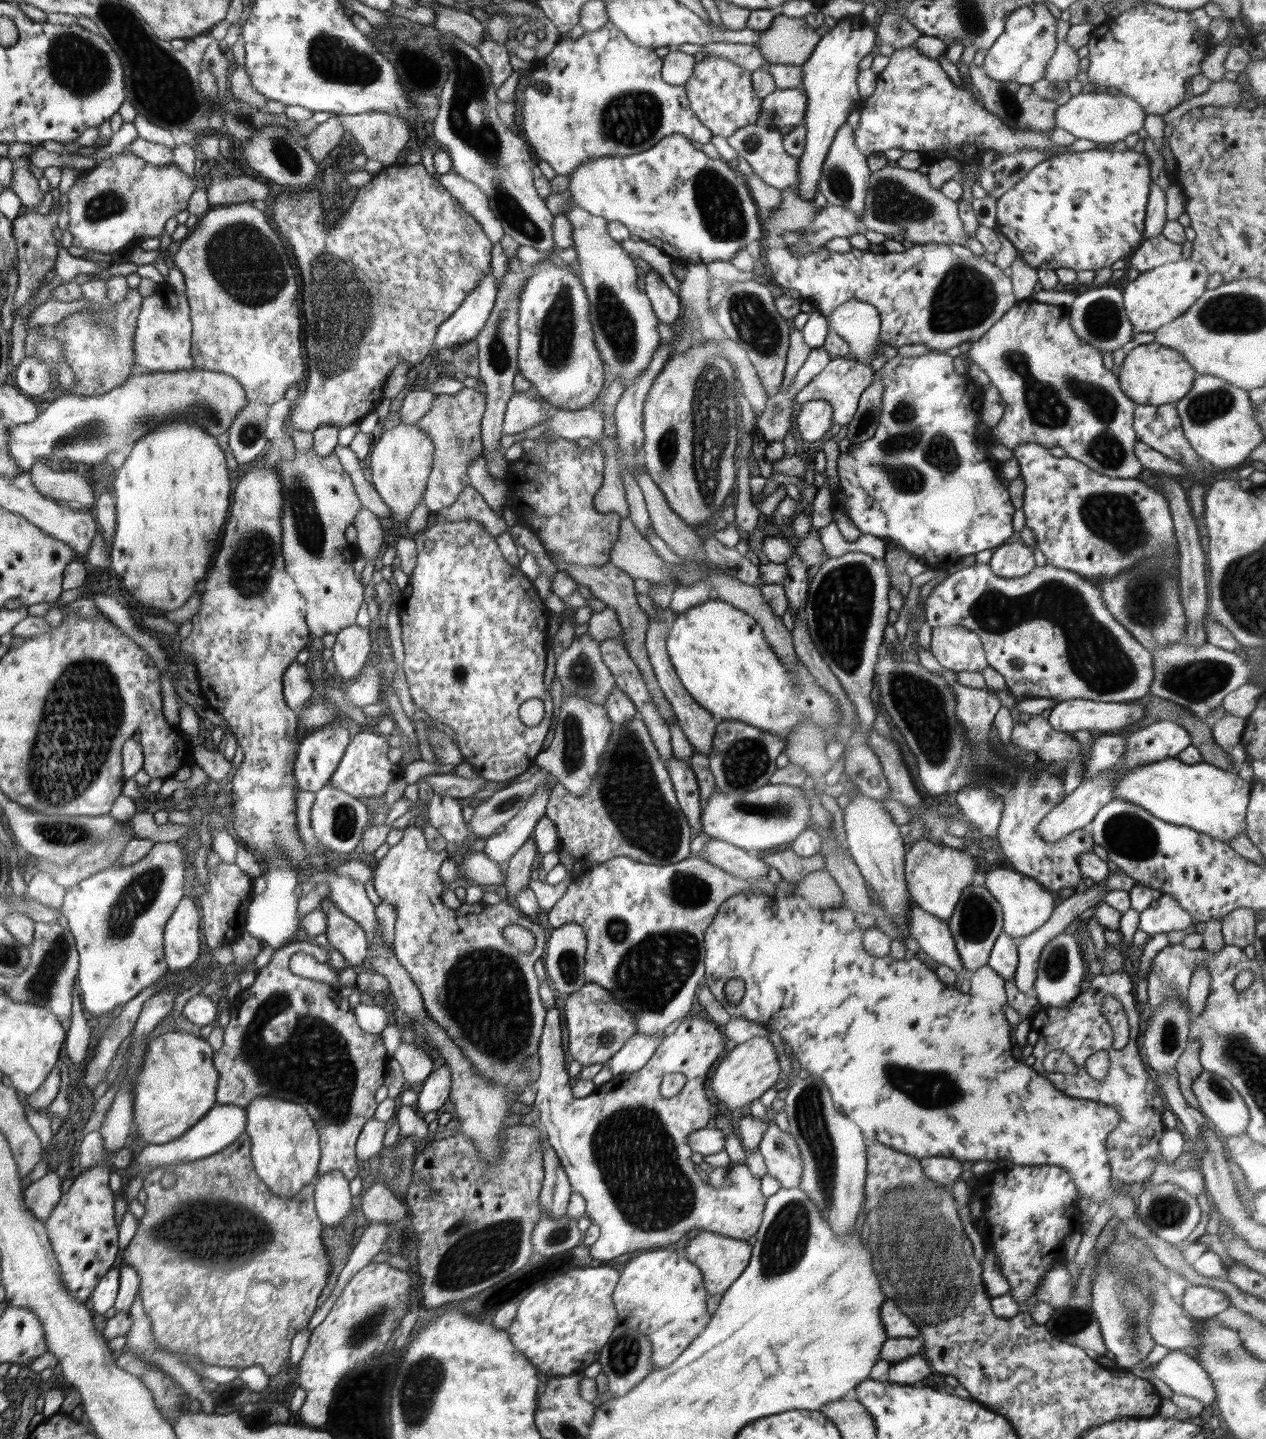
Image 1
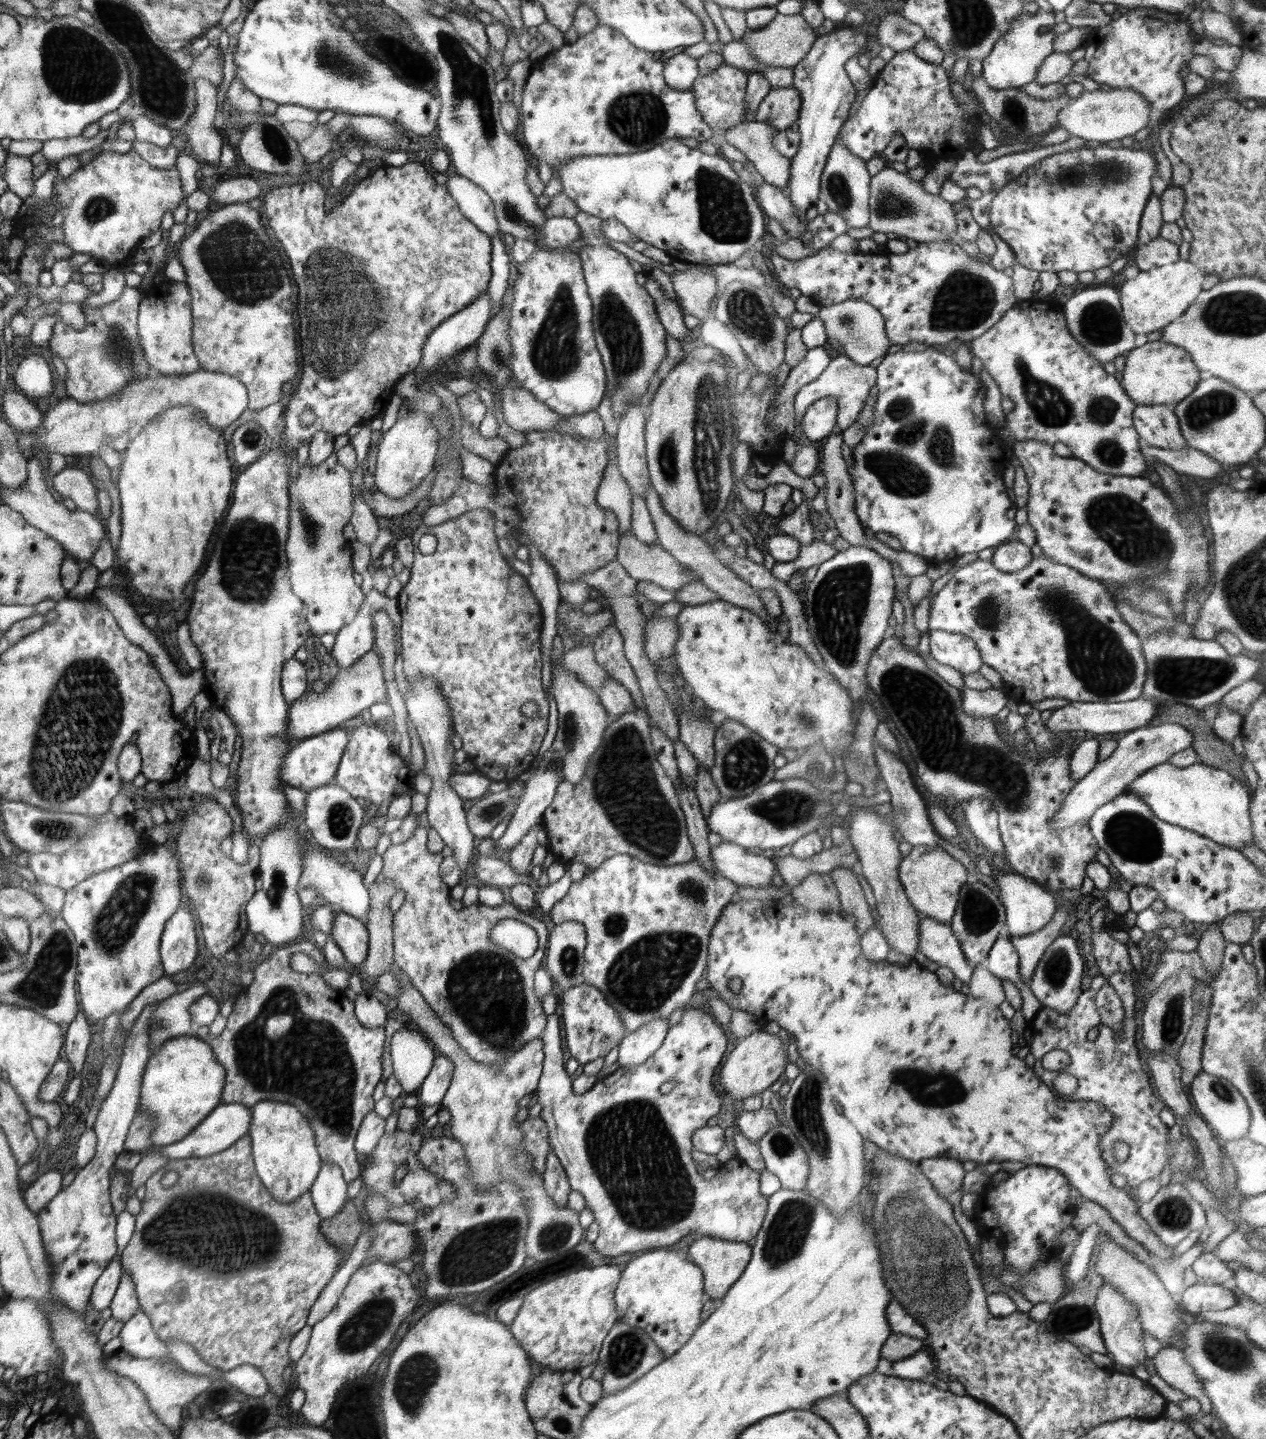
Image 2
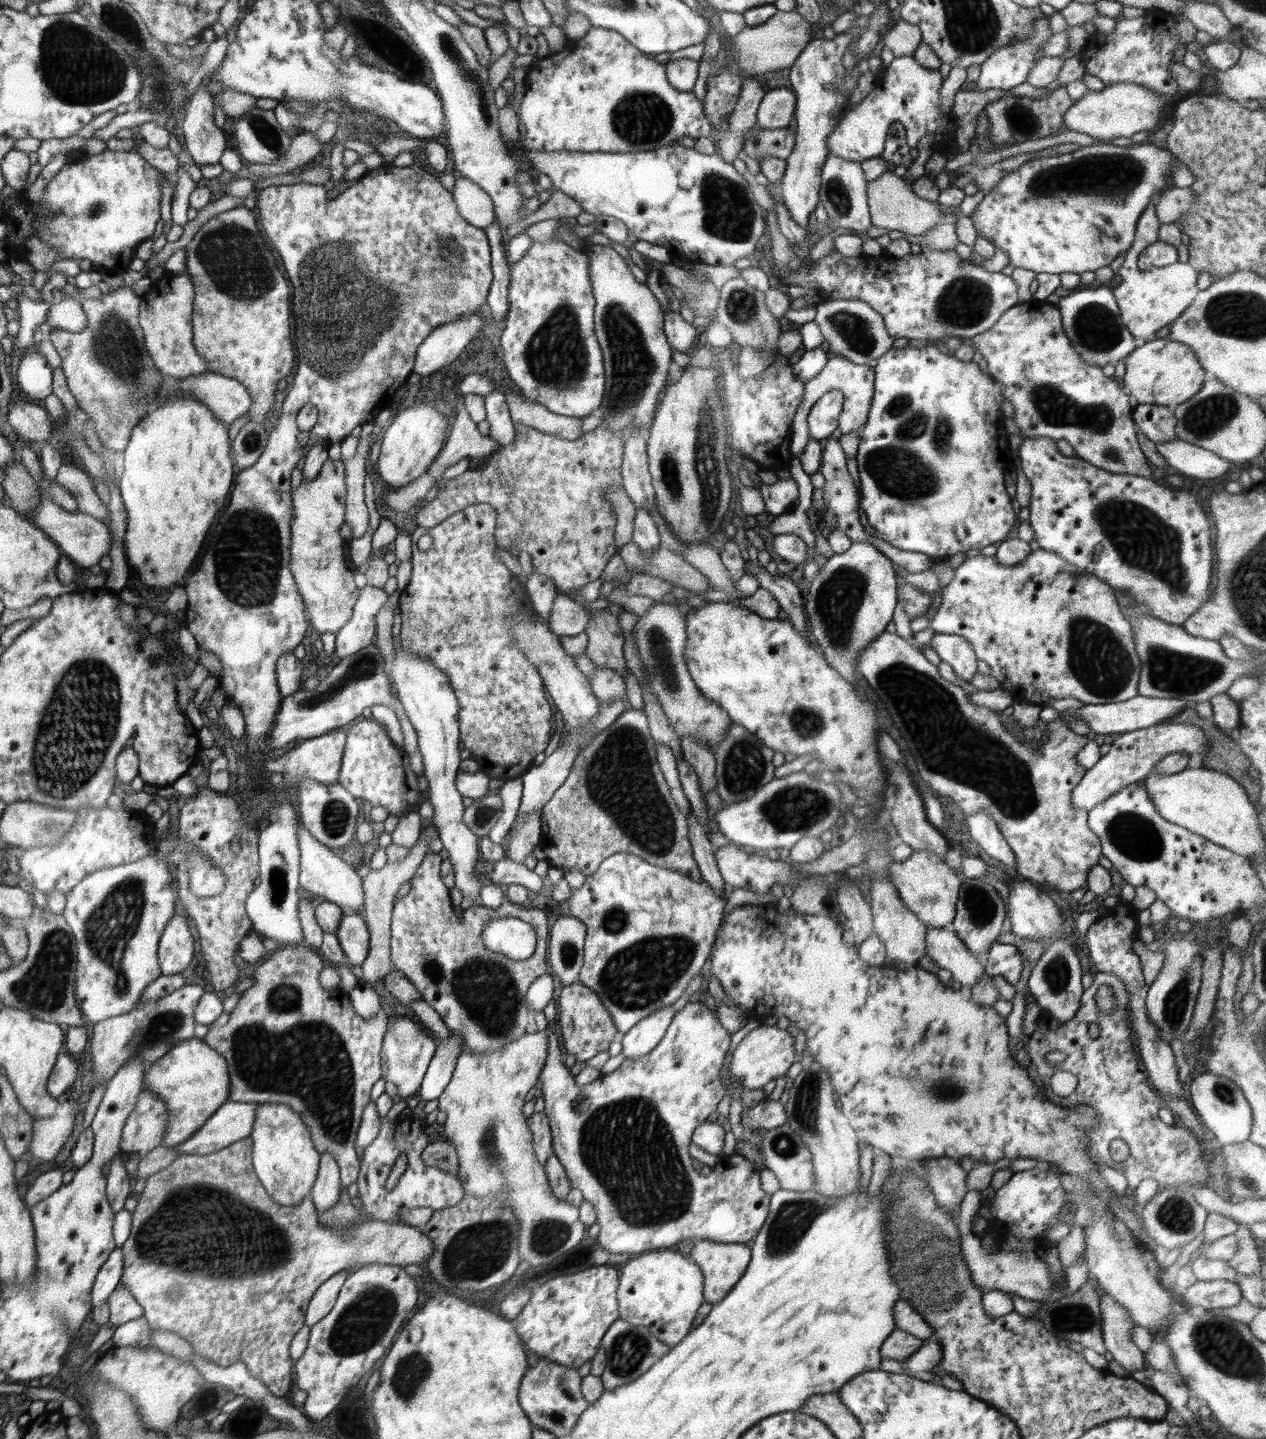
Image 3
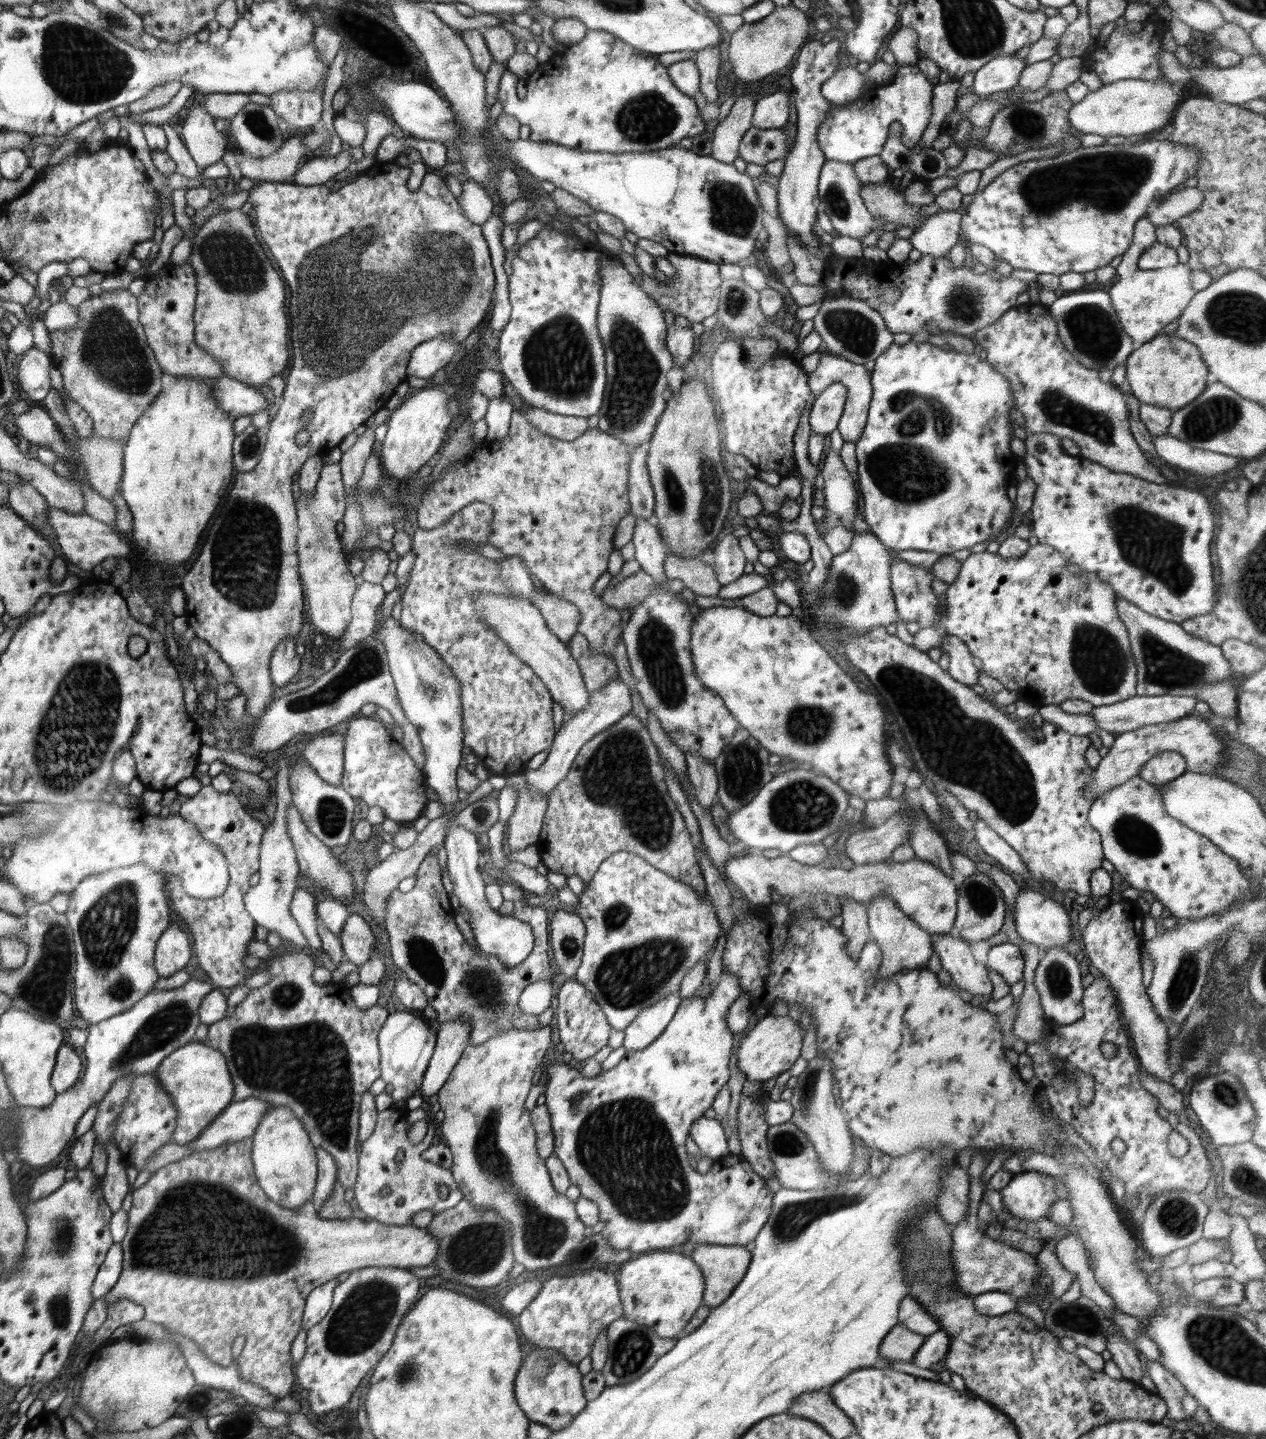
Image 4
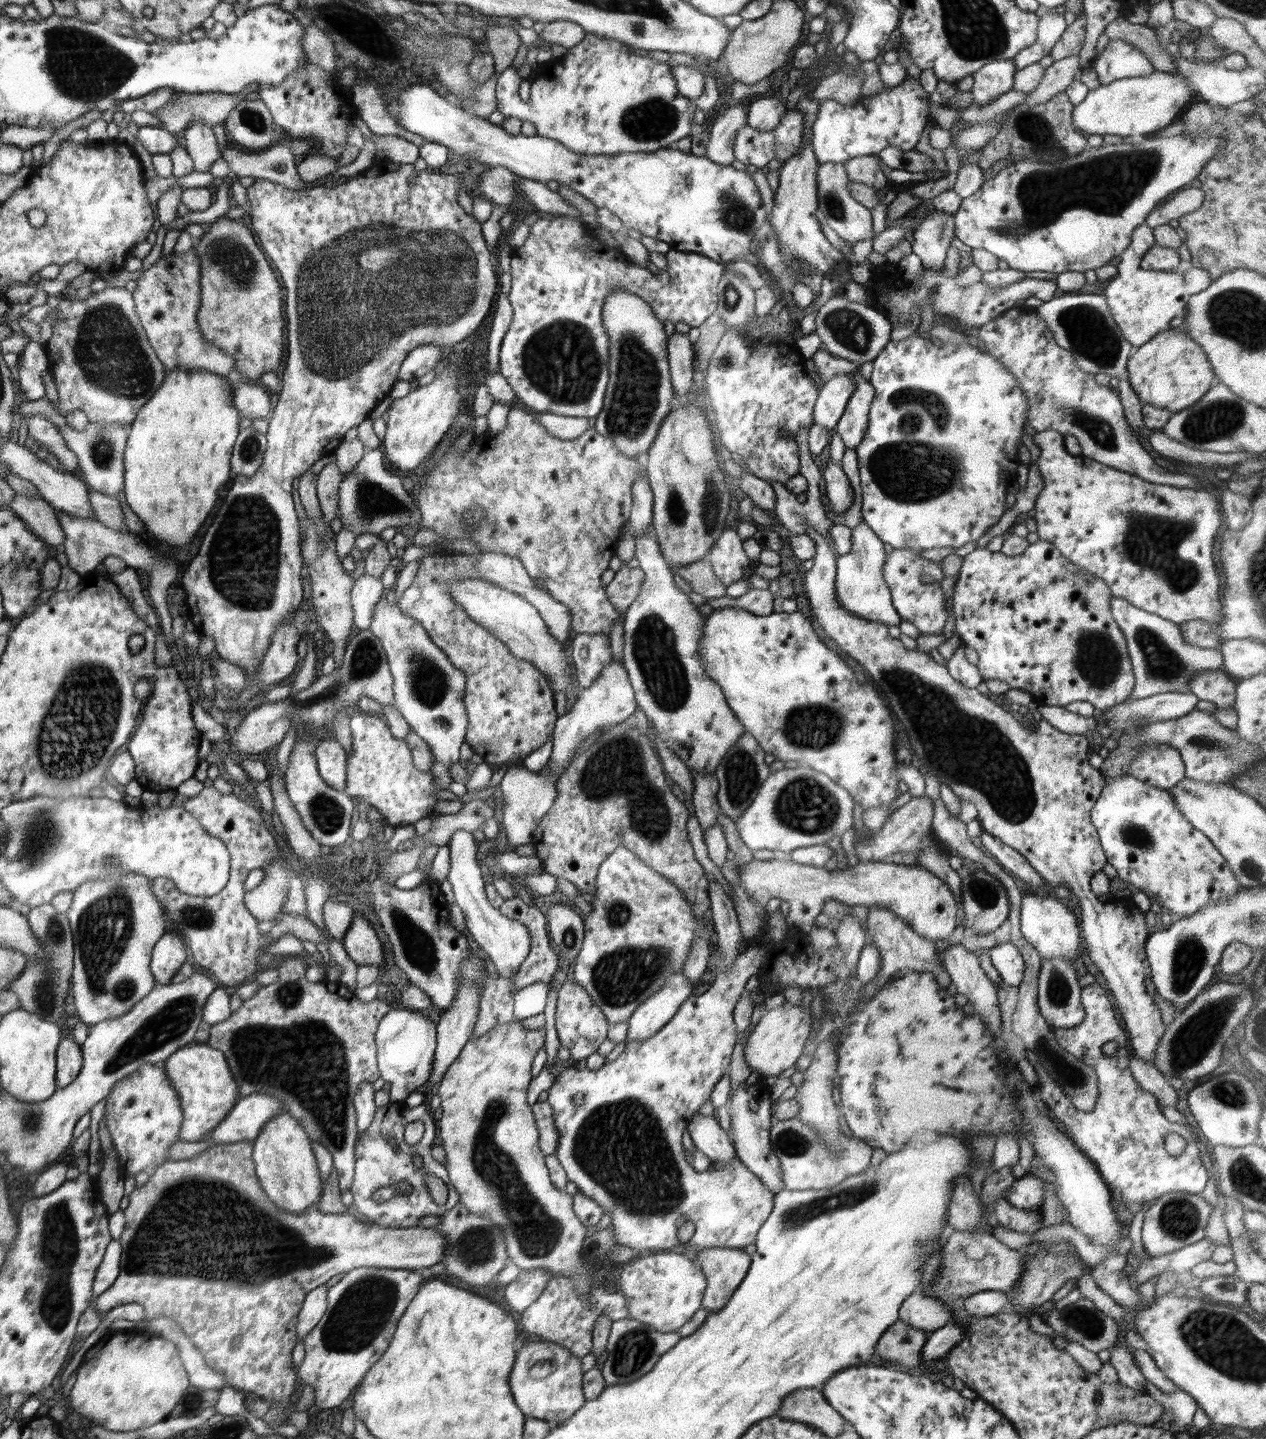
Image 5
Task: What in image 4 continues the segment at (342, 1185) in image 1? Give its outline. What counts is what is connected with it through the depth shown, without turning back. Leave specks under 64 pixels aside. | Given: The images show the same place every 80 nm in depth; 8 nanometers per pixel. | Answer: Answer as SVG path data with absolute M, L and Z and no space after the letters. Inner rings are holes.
M315 1148L317 1156L317 1179L314 1194L311 1200L313 1205L319 1209L326 1202L333 1191L337 1181L337 1162L334 1157L323 1148Z

